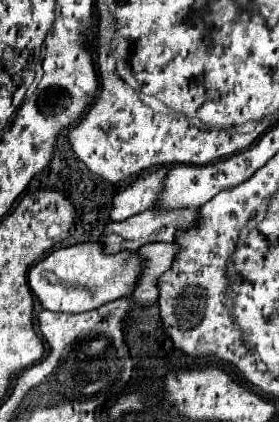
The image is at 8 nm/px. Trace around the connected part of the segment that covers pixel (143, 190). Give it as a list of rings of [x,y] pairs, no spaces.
[[[165,166],[157,170],[149,170],[141,174],[137,180],[133,180],[125,190],[117,192],[113,196],[113,208],[111,208],[109,218],[117,222],[117,220],[127,220],[129,216],[137,212],[151,210],[157,202],[157,196],[163,190],[165,174],[167,174]]]

